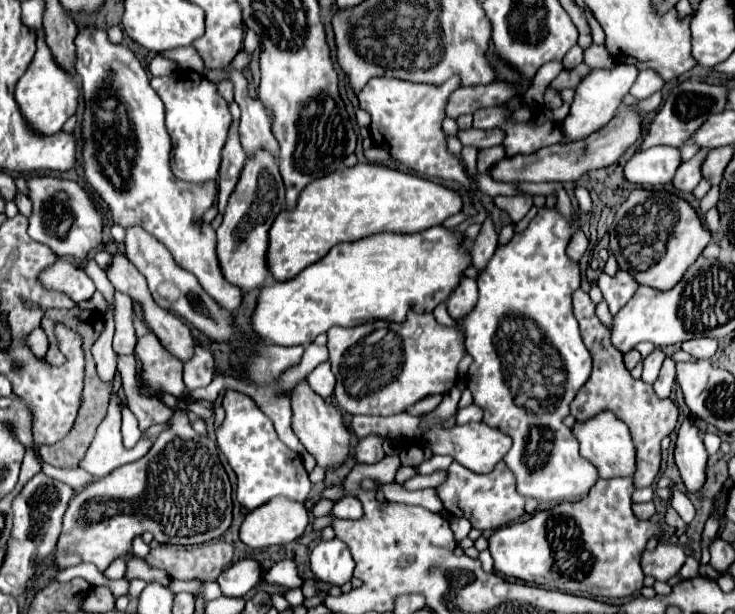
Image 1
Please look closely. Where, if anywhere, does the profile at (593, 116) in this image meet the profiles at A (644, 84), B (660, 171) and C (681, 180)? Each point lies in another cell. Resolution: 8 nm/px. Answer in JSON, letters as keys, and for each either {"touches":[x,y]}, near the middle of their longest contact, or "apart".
{"A":{"touches":[633,82]},"B":"apart","C":"apart"}

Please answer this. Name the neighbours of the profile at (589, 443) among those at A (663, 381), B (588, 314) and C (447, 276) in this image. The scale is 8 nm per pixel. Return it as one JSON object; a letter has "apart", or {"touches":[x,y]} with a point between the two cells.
{"A":"apart","B":{"touches":[627,429]},"C":"apart"}

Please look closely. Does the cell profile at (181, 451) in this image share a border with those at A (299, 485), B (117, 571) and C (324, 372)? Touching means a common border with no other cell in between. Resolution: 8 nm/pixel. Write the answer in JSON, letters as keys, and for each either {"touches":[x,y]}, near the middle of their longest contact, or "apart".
{"A":{"touches":[218,449]},"B":{"touches":[114,560]},"C":"apart"}

